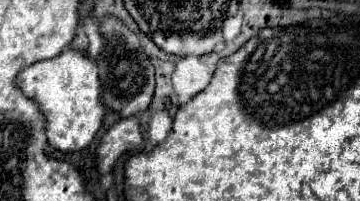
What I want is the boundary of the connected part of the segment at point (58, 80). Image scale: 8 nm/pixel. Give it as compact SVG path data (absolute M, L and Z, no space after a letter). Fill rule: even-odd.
M65 48L55 58L29 66L19 74L17 84L29 98L37 100L47 120L49 144L61 152L87 148L103 126L107 112L107 106L103 102L103 80L99 78L97 62L81 50Z

